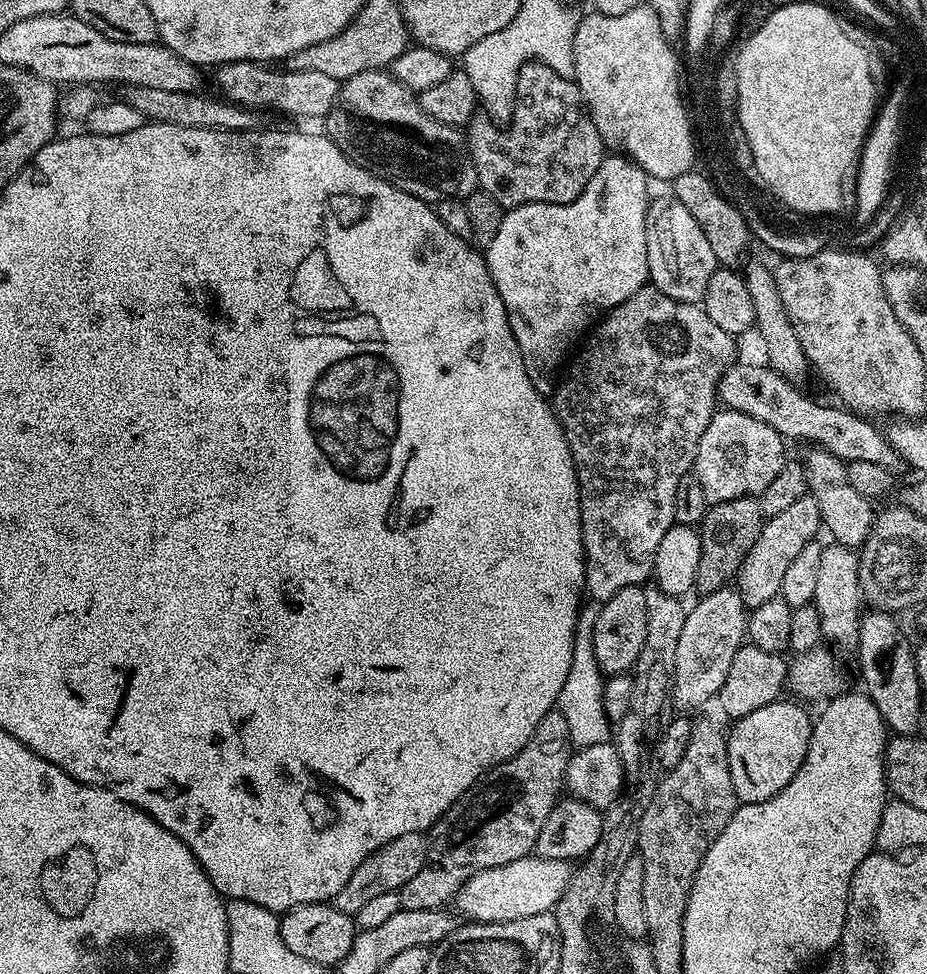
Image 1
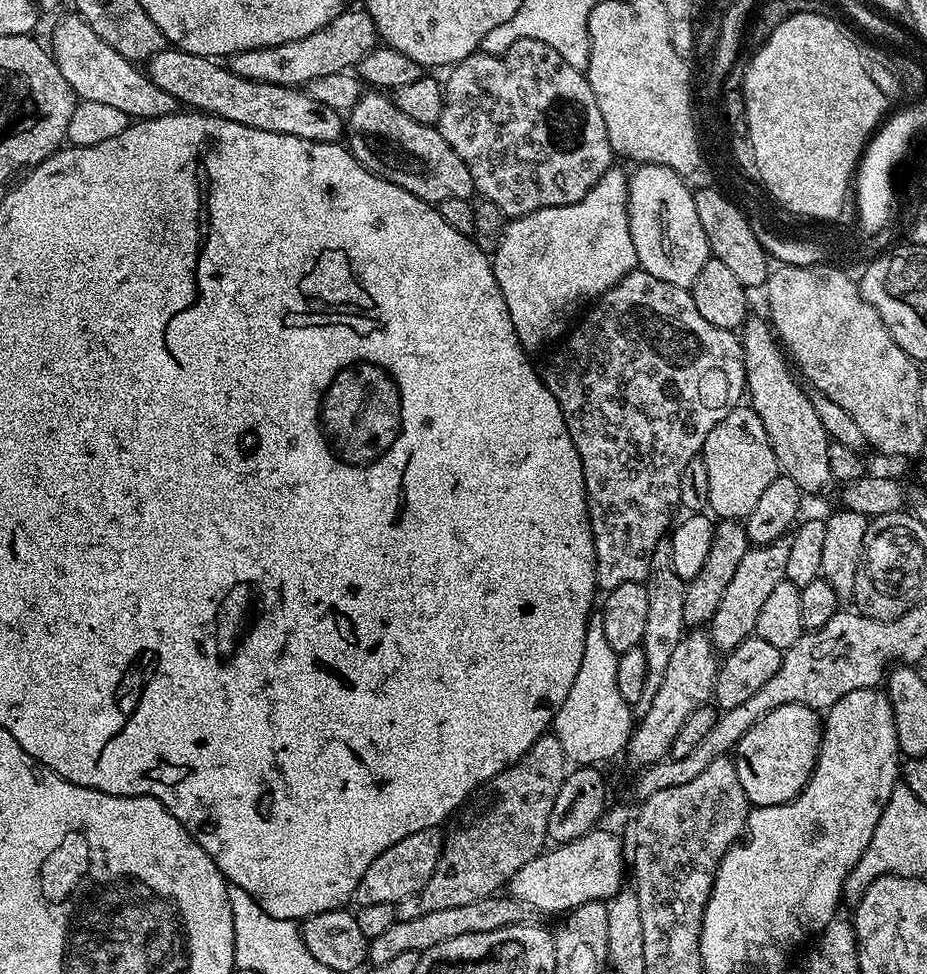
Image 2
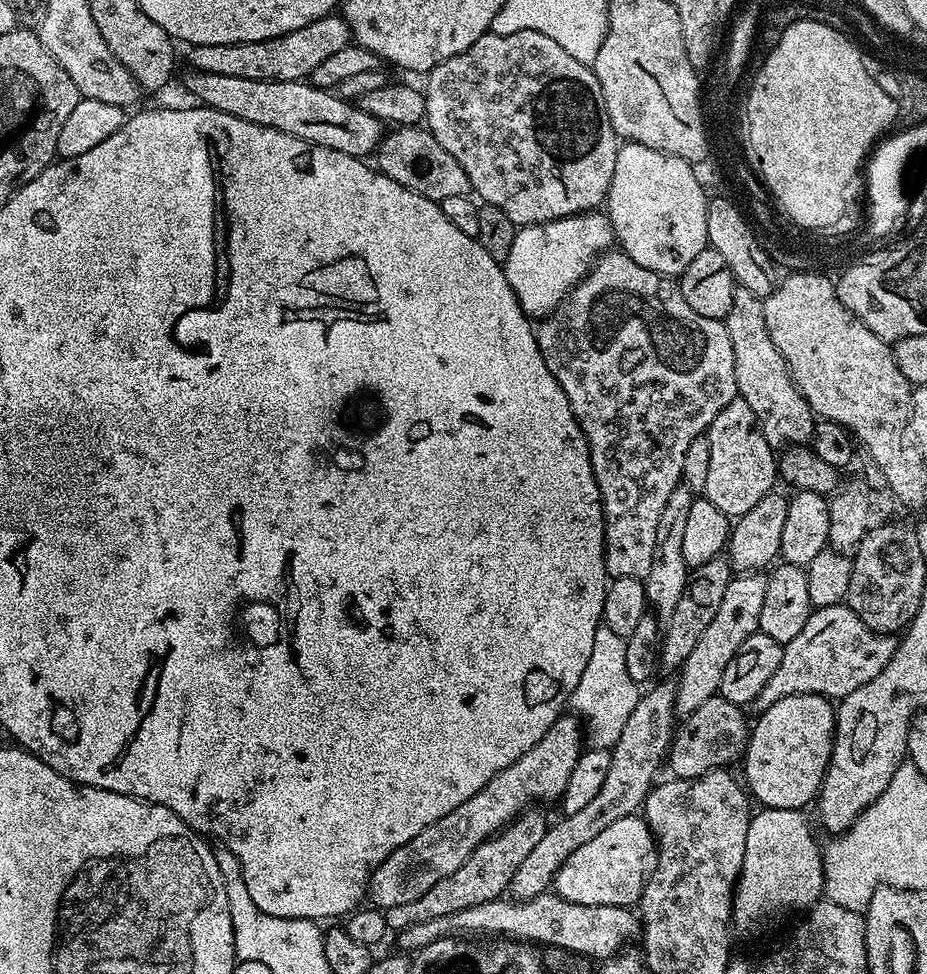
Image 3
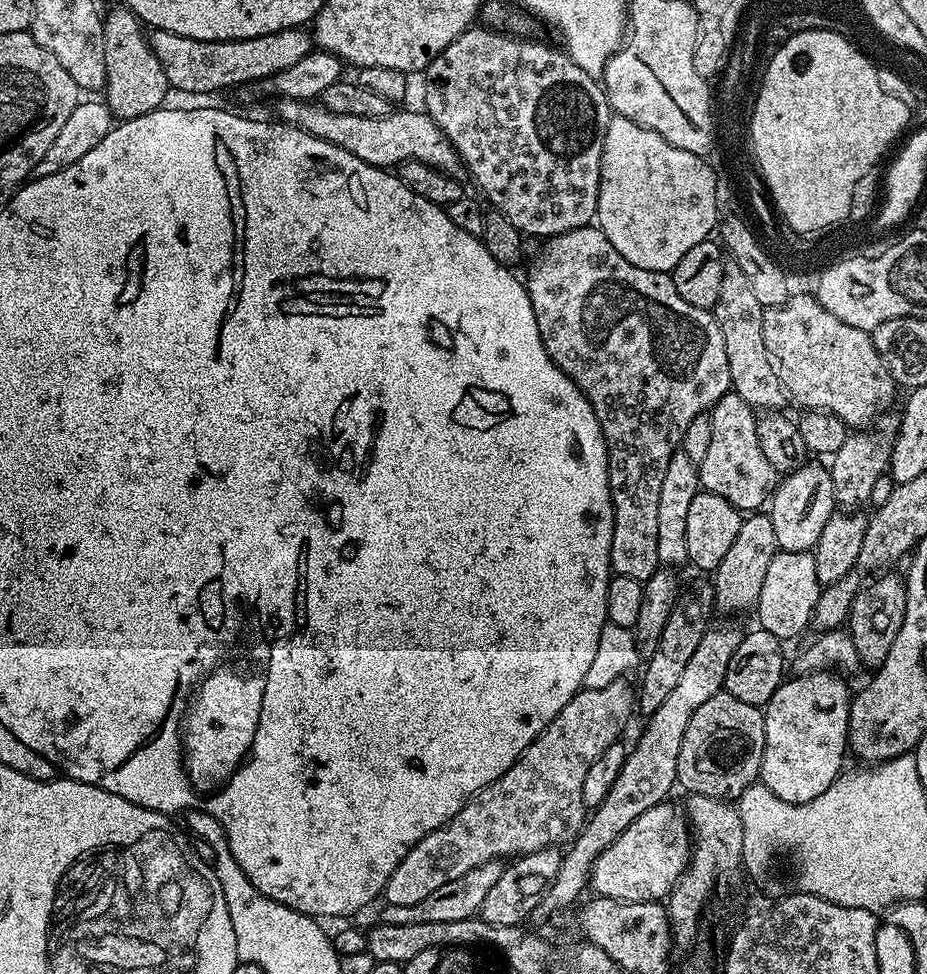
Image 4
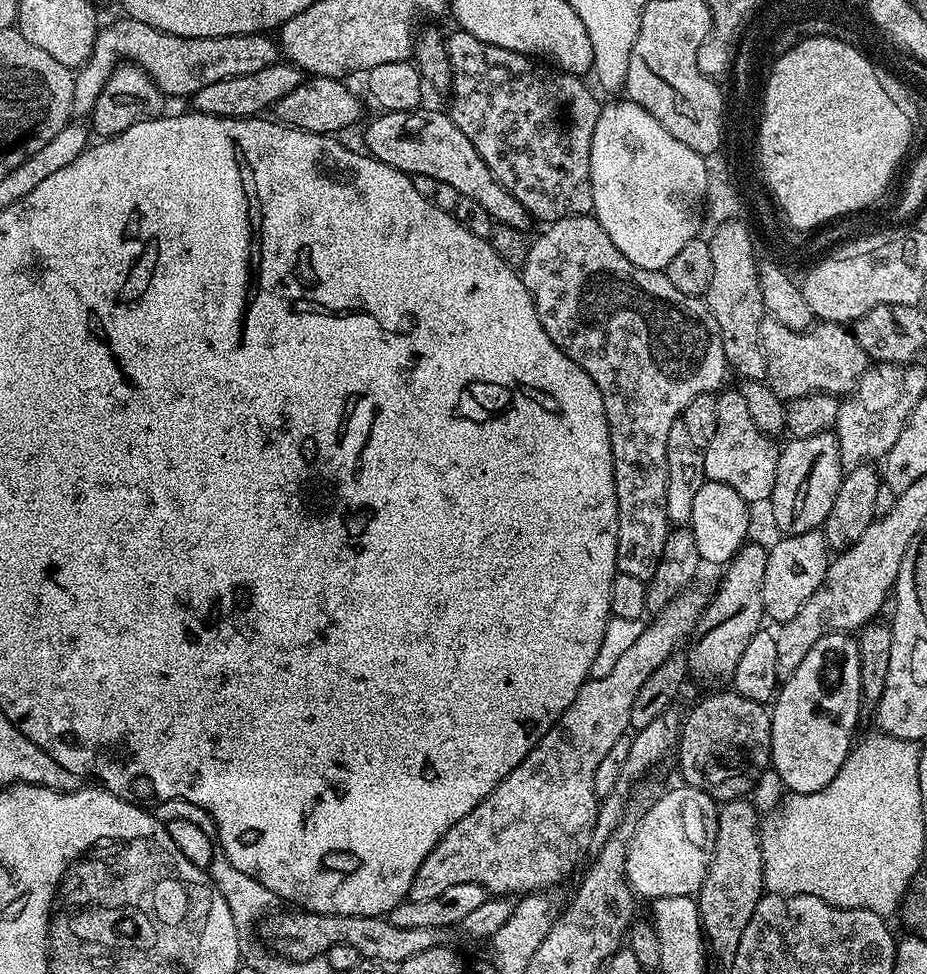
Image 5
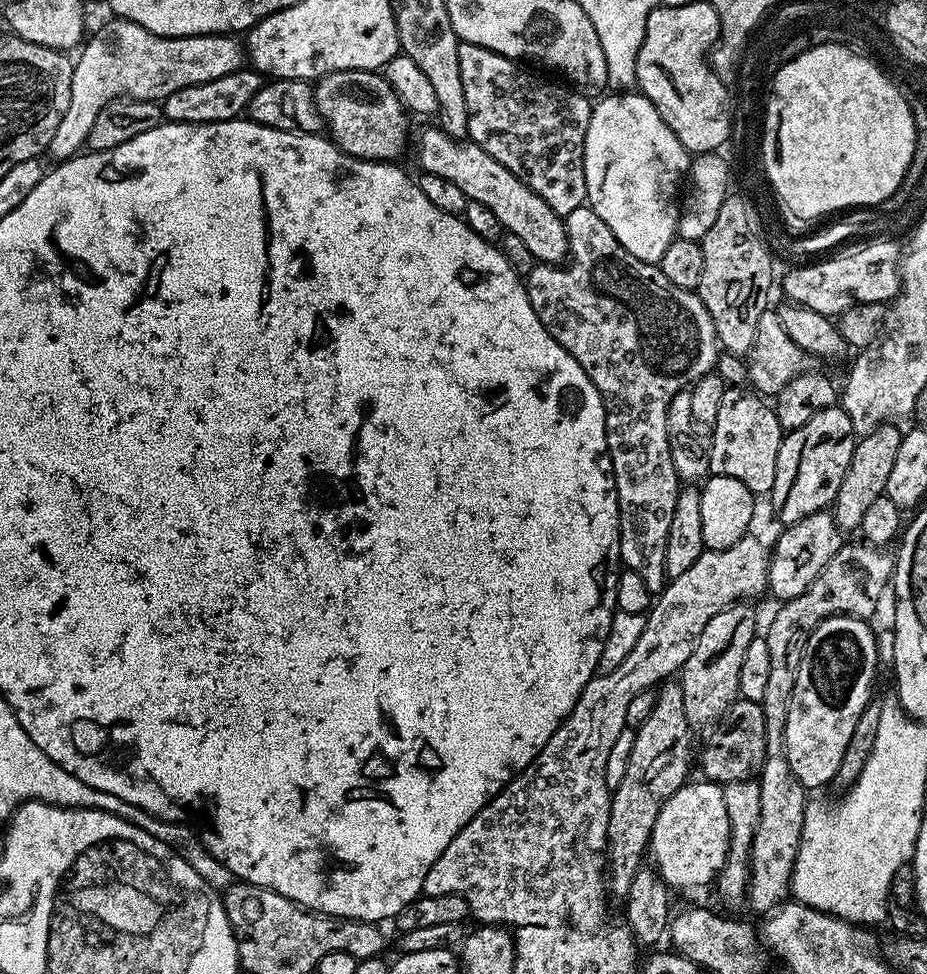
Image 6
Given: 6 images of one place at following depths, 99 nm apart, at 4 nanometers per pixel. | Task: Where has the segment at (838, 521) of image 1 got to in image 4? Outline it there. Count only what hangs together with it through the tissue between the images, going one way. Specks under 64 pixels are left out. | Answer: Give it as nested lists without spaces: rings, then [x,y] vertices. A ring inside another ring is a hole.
[[[725,263],[722,274],[722,290],[714,315],[722,330],[722,343],[726,346],[726,362],[730,362],[731,391],[738,393],[754,410],[780,410],[786,404],[780,376],[776,372],[770,354],[766,350],[766,338],[762,338],[762,314],[764,307],[758,302],[746,274],[734,263]]]

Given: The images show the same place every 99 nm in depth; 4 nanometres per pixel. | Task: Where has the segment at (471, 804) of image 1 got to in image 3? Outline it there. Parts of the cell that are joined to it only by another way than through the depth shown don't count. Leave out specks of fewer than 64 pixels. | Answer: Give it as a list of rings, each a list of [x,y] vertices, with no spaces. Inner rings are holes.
[[[543,811],[521,812],[491,840],[483,840],[474,850],[474,854],[470,854],[470,858],[466,858],[466,862],[462,862],[462,866],[454,870],[454,874],[430,886],[430,890],[426,890],[422,898],[414,902],[406,902],[406,906],[383,909],[389,930],[399,934],[418,922],[430,922],[430,918],[446,918],[446,914],[458,914],[458,910],[467,910],[470,906],[478,906],[482,902],[501,899],[511,889],[512,879],[518,866],[522,866],[522,862],[530,855],[530,850],[534,850],[534,846],[538,846],[539,840],[542,839],[542,834],[546,834],[549,821],[544,820],[540,812]]]

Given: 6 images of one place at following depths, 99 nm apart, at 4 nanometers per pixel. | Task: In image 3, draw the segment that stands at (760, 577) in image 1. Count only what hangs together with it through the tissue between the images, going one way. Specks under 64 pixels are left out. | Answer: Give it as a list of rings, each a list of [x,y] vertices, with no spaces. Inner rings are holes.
[[[760,570],[733,575],[730,586],[726,586],[726,594],[722,594],[722,606],[718,606],[718,614],[714,614],[710,626],[702,630],[702,638],[698,638],[690,658],[686,658],[683,668],[679,669],[680,680],[675,681],[677,717],[694,714],[702,702],[719,693],[726,662],[738,654],[738,646],[742,646],[750,634],[760,631],[762,598],[766,598],[767,581],[767,575]]]

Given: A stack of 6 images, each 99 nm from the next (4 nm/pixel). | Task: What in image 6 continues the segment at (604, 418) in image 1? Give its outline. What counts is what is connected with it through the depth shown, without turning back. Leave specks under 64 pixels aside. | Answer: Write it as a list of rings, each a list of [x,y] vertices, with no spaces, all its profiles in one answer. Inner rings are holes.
[[[585,206],[578,210],[570,210],[570,214],[564,217],[564,229],[568,235],[568,259],[563,266],[537,263],[536,267],[530,270],[530,274],[526,277],[530,306],[534,306],[534,314],[538,314],[538,322],[542,322],[542,326],[546,330],[550,330],[554,342],[558,342],[558,346],[565,348],[574,358],[574,362],[578,362],[578,366],[582,366],[582,370],[586,370],[590,382],[594,382],[598,394],[602,394],[602,402],[606,410],[608,453],[612,459],[614,482],[618,494],[618,510],[620,511],[620,563],[627,571],[638,574],[638,578],[642,578],[646,590],[659,594],[663,592],[666,583],[666,566],[664,565],[666,562],[666,534],[670,534],[670,522],[674,519],[674,502],[678,502],[678,494],[682,487],[682,481],[674,470],[674,458],[670,458],[670,442],[666,430],[668,407],[674,394],[685,391],[715,369],[717,357],[722,349],[716,338],[714,322],[699,295],[696,292],[687,292],[674,286],[674,282],[670,282],[670,278],[666,278],[666,274],[662,274],[662,270],[657,265],[642,262],[642,258],[634,258],[634,254],[630,254],[630,250],[623,248],[614,238],[614,234],[610,234],[610,226],[606,226],[606,222],[602,222],[602,218],[598,218],[598,214],[594,214],[592,208]]]

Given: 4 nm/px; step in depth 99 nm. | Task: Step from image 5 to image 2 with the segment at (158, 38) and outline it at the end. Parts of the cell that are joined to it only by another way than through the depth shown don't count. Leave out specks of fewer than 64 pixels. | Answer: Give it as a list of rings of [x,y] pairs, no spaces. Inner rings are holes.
[[[345,10],[338,14],[322,30],[314,30],[314,34],[306,34],[306,38],[298,38],[294,42],[282,42],[278,46],[255,48],[245,52],[235,52],[230,57],[230,67],[236,76],[254,82],[282,84],[285,86],[306,86],[314,78],[323,78],[326,74],[338,74],[355,69],[366,54],[377,47],[376,27],[366,10],[352,12]]]

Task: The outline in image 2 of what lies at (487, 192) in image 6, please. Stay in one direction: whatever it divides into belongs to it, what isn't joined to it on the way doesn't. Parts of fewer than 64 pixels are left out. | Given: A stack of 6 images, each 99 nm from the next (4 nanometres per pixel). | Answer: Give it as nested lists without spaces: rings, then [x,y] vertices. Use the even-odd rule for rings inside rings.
[[[165,46],[158,54],[154,54],[146,62],[146,75],[152,79],[154,86],[166,90],[176,99],[177,105],[188,110],[203,112],[209,116],[217,116],[230,122],[238,122],[242,126],[250,126],[254,130],[270,130],[274,134],[290,134],[303,140],[313,140],[323,144],[335,144],[345,135],[346,120],[343,115],[330,106],[322,106],[307,91],[296,86],[282,84],[267,84],[266,82],[254,82],[233,74],[231,67],[222,65],[211,56],[199,56],[182,51],[175,46]]]

